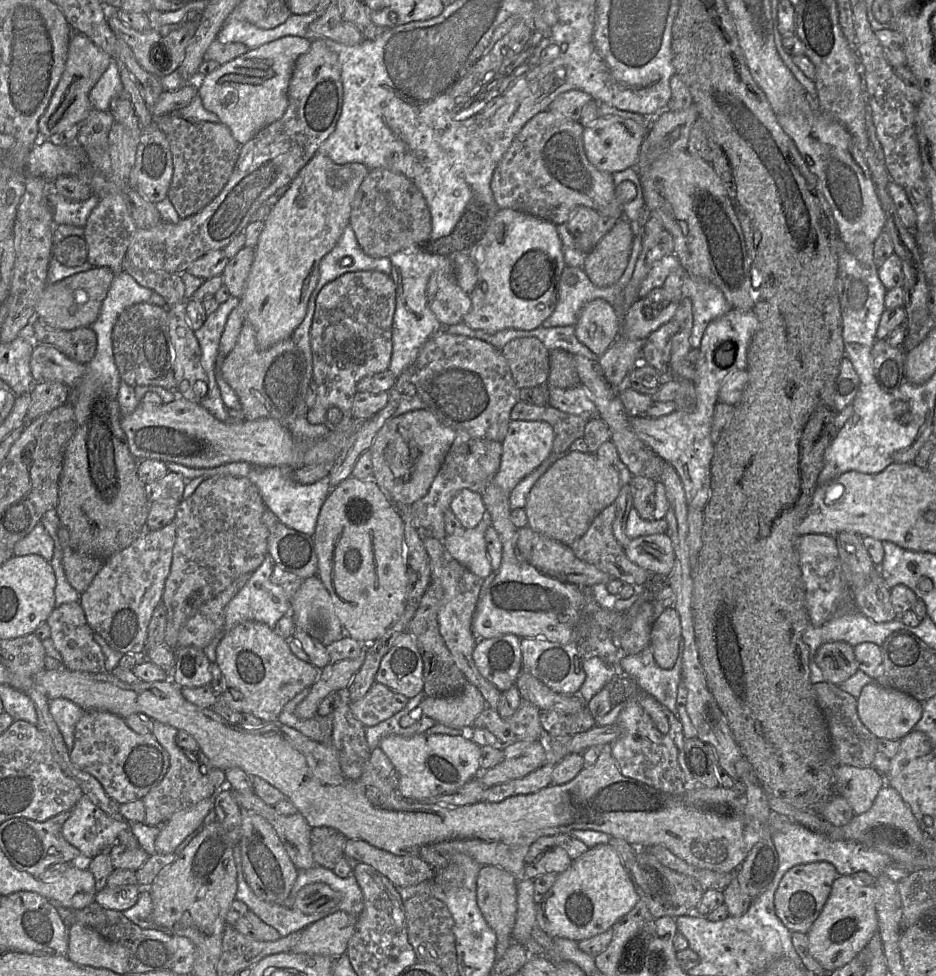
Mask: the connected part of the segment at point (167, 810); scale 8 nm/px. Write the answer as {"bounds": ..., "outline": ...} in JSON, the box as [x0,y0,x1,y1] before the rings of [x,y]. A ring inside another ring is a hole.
{"bounds":[141,721,219,826],"outline":[[[153,721],[153,735],[169,755],[169,768],[162,781],[141,798],[146,811],[144,823],[149,826],[161,826],[174,813],[189,808],[206,798],[214,797],[219,790],[212,784],[209,777],[201,772],[196,753],[186,752],[177,745],[177,733],[176,728]]]}

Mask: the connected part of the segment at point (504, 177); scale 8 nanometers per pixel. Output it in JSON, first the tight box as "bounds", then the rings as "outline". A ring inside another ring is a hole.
{"bounds":[491,109,615,225],"outline":[[[549,109],[544,110],[536,114],[534,117],[532,117],[523,126],[520,132],[515,136],[510,147],[503,155],[502,159],[498,163],[493,173],[491,180],[491,190],[493,192],[496,206],[498,206],[499,209],[509,208],[509,209],[525,212],[535,217],[547,220],[555,225],[566,223],[570,217],[572,210],[577,206],[586,206],[592,208],[597,212],[599,212],[601,209],[607,206],[615,197],[614,194],[615,185],[613,183],[612,175],[607,172],[603,172],[596,169],[586,158],[583,148],[583,141],[582,141],[583,130],[584,127],[580,124],[579,121],[572,121],[559,114],[553,113]]]}

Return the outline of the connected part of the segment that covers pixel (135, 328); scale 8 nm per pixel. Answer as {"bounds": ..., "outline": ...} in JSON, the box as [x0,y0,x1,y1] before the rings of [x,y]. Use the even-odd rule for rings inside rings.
{"bounds":[112,302,176,392],"outline":[[[141,302],[125,308],[112,330],[114,359],[122,381],[128,385],[154,385],[176,392],[174,347],[168,333],[167,308]]]}

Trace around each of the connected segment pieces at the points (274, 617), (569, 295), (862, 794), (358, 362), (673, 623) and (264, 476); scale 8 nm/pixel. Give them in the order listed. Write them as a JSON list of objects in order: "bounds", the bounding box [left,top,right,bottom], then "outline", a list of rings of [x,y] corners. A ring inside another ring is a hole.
[{"bounds":[204,554,291,663],"outline":[[[268,554],[262,564],[250,575],[245,585],[226,605],[223,629],[204,648],[204,652],[211,663],[216,662],[216,650],[219,643],[234,626],[245,621],[258,621],[273,628],[283,616],[291,615],[291,599],[281,586],[271,580],[274,565],[272,557]]]},{"bounds":[542,221,642,327],"outline":[[[629,221],[629,222],[631,223],[632,226],[634,239],[630,252],[628,266],[624,271],[623,275],[620,277],[620,279],[616,283],[610,286],[597,287],[590,281],[583,267],[581,268],[581,267],[572,267],[565,265],[565,268],[560,278],[559,295],[556,307],[554,311],[551,313],[551,315],[543,322],[542,325],[545,325],[547,327],[570,326],[570,325],[574,326],[578,321],[578,317],[583,306],[589,301],[592,301],[597,298],[602,298],[606,300],[615,308],[617,313],[621,316],[621,324],[622,324],[622,316],[623,316],[622,292],[625,286],[632,278],[642,245],[642,235],[640,234],[641,226],[637,221]]]},{"bounds":[835,765,886,815],"outline":[[[837,765],[835,785],[838,795],[846,799],[855,815],[859,815],[872,807],[886,782],[884,776],[873,766],[858,768],[850,765]]]},{"bounds":[305,271,396,432],"outline":[[[356,271],[348,272],[335,280],[327,283],[319,292],[316,299],[316,307],[310,329],[310,345],[312,351],[312,378],[317,384],[317,397],[312,408],[309,408],[305,417],[311,424],[322,424],[328,428],[330,432],[338,430],[347,430],[353,427],[352,404],[355,394],[357,393],[357,383],[364,377],[385,371],[389,368],[392,357],[392,324],[396,307],[396,285],[391,276],[379,271]],[[337,407],[341,412],[341,419],[337,423],[328,421],[327,412],[329,408]]]},{"bounds":[650,608,681,669],"outline":[[[665,608],[654,621],[650,635],[650,648],[656,664],[662,669],[672,669],[681,643],[679,614],[674,608]]]},{"bounds":[248,466,331,536],"outline":[[[289,466],[252,467],[248,479],[258,488],[268,509],[287,527],[313,536],[320,509],[331,491],[329,477],[312,484],[299,484],[292,479],[294,468]]]}]

